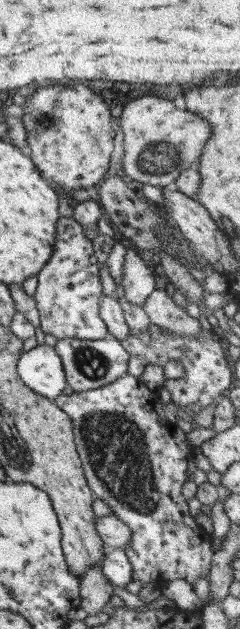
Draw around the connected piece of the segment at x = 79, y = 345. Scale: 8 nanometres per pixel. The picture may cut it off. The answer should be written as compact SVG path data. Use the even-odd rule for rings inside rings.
M106 337L92 340L61 338L53 347L61 358L68 386L74 392L100 388L128 374L128 361L131 354L128 354L121 341L116 338Z

